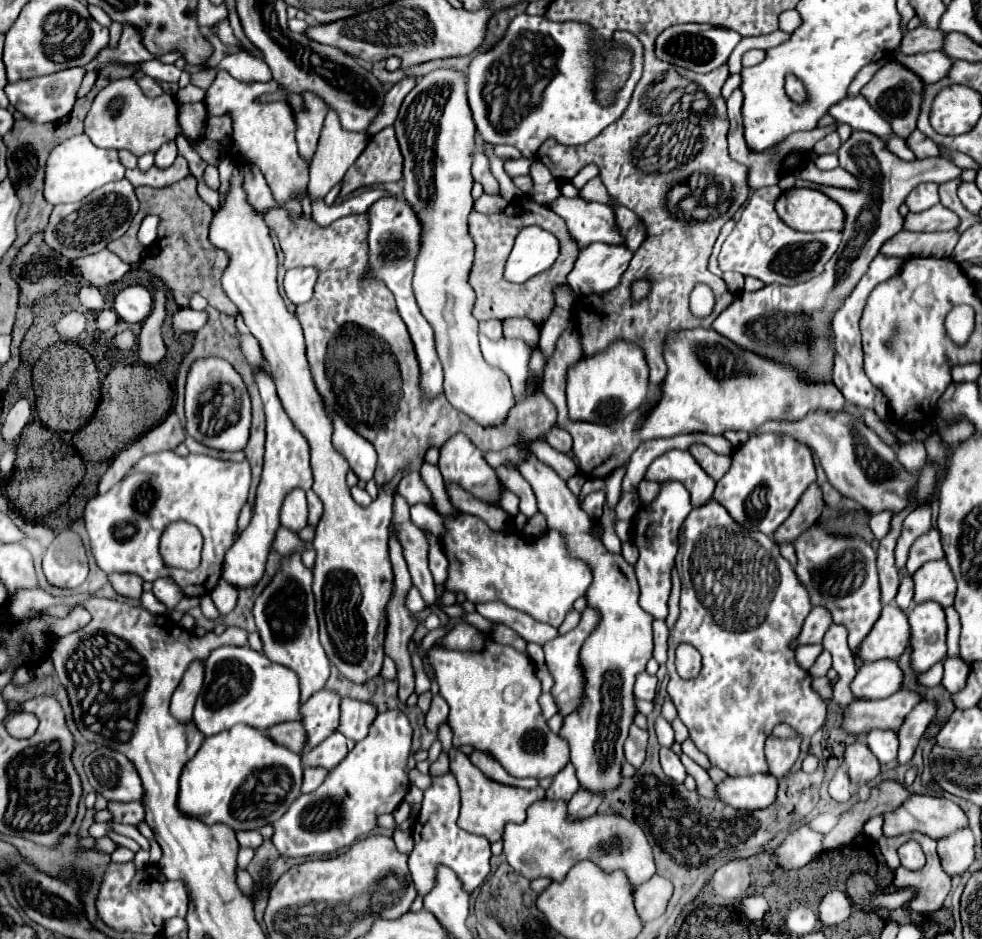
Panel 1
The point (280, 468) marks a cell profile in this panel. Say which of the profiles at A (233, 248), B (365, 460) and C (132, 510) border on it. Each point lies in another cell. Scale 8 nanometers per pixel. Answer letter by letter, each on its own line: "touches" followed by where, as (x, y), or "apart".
A: touches (294, 424)
B: apart
C: touches (225, 554)

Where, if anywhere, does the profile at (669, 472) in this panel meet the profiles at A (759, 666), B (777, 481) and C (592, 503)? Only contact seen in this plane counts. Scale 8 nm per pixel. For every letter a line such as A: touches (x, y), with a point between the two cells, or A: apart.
A: touches (703, 504)
B: touches (713, 490)
C: apart

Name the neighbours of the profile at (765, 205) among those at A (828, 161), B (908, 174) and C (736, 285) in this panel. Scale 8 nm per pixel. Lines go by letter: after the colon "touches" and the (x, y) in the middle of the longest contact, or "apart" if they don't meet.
A: apart
B: touches (812, 277)
C: touches (734, 271)

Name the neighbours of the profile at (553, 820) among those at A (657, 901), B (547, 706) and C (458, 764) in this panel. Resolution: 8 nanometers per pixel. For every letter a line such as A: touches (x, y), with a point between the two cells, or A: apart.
A: touches (645, 881)
B: apart
C: touches (519, 822)

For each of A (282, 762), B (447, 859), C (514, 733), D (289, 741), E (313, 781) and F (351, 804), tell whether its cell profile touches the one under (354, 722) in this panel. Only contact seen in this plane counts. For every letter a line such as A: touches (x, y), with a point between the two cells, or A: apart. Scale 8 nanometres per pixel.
A: apart
B: apart
C: apart
D: apart
E: apart
F: touches (368, 729)

